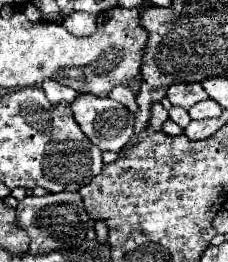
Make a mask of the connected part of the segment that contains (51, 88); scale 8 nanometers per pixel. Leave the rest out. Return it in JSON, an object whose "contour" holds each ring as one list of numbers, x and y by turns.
{"contour":[[48,81,48,83,44,83,42,89,44,89,44,93,46,93,46,97,48,97,48,101,50,101,52,105,58,105,58,103,62,103,62,101,66,101,66,103,74,103,74,99,78,97,78,93,76,93,74,89,64,87,64,85,56,83,56,81]]}

